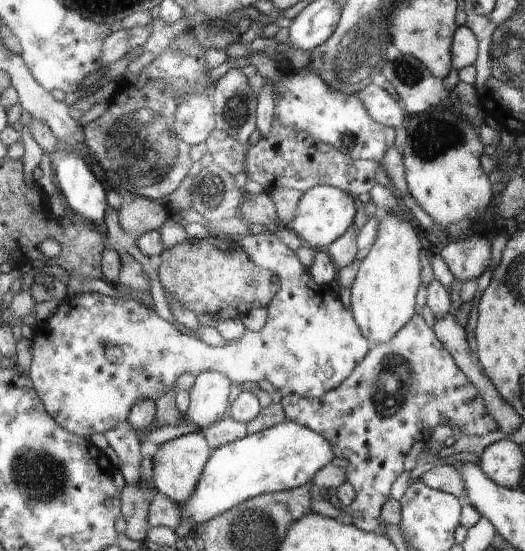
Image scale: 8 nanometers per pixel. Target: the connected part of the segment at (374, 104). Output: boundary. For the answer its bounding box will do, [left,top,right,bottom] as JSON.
[358,83,408,128]

